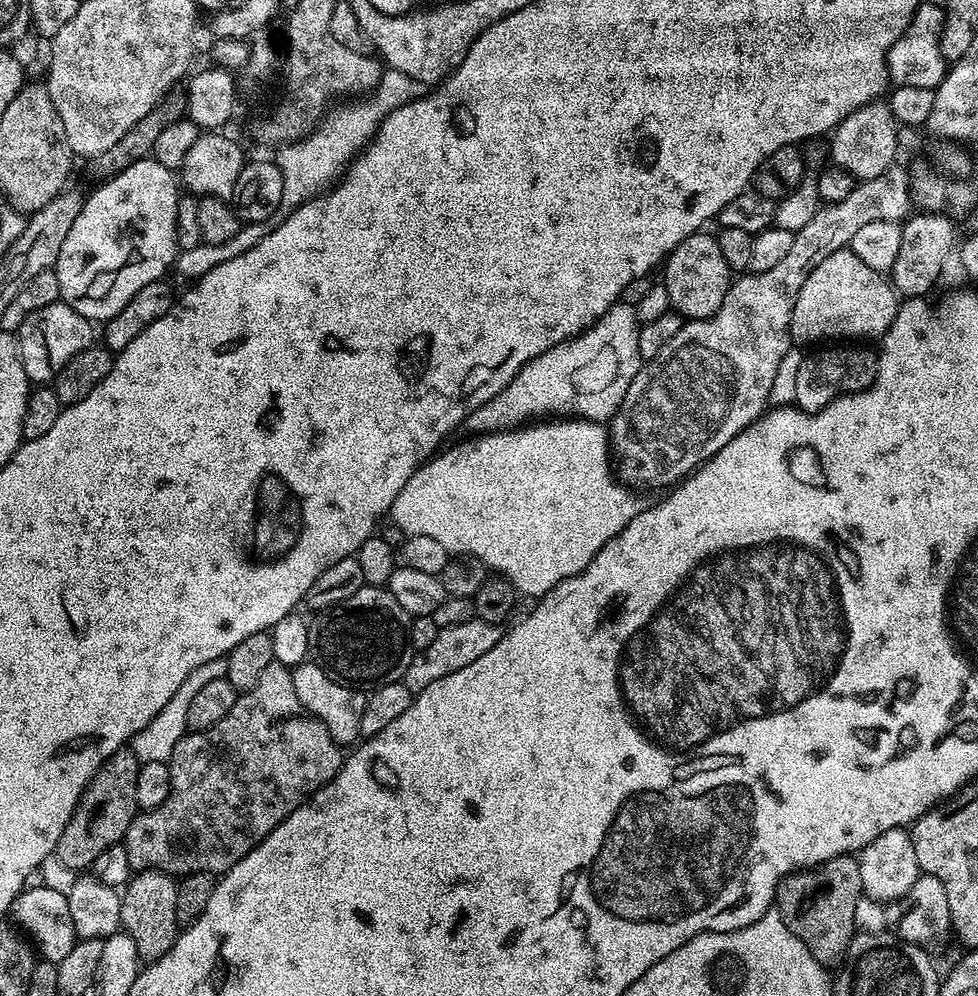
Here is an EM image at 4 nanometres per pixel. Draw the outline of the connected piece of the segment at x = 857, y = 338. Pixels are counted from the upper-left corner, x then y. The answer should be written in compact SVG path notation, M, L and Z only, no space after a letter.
M851 247L839 248L834 254L830 254L830 258L826 258L822 262L818 262L818 266L814 266L814 270L806 278L806 282L802 282L802 290L798 290L798 298L794 302L794 310L790 318L790 326L788 327L791 339L796 340L800 344L814 344L819 345L819 340L828 340L824 342L868 342L871 336L880 336L885 331L886 333L891 329L894 318L896 317L896 310L898 307L898 293L891 283L881 273L870 270L870 266L866 266L860 258L858 258L851 250Z

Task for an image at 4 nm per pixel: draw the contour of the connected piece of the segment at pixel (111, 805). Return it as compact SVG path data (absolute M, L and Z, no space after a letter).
M125 746L108 757L92 775L80 795L70 822L66 822L66 830L62 830L56 843L54 855L68 868L91 869L102 850L110 850L110 846L123 841L130 822L138 815L134 789L138 783L140 766L141 762L133 754L131 747Z

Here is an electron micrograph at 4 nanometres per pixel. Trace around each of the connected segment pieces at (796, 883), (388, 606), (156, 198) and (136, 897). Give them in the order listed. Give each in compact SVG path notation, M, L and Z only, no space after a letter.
M841 854L818 865L788 873L776 886L774 908L780 913L789 930L810 950L810 954L814 954L816 960L828 966L831 965L831 960L836 960L839 956L841 959L847 953L848 944L857 931L854 908L862 893L862 875L859 873L857 857L852 854Z
M363 586L345 600L317 611L308 626L308 647L315 663L330 676L349 686L379 686L403 681L413 653L408 643L410 615L398 604L387 587Z
M145 158L126 166L126 170L115 173L103 181L97 192L88 192L66 242L56 259L55 274L60 287L60 300L69 304L78 314L93 322L103 322L118 314L142 286L164 280L168 267L176 260L176 215L181 193L176 192L178 180L173 169L162 166L156 160Z
M146 868L137 871L122 889L120 923L123 931L134 940L138 952L145 961L151 962L166 954L166 950L170 950L170 946L176 940L176 886L177 881L168 873Z

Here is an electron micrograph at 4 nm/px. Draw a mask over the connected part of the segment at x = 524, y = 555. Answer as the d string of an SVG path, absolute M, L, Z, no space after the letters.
M548 418L545 420L548 420L545 424L528 422L523 426L472 434L469 435L469 440L464 440L461 444L454 445L453 448L445 447L439 454L433 455L425 464L421 464L416 469L416 473L412 475L410 482L406 482L406 486L402 486L402 490L398 490L398 498L394 498L390 509L391 523L397 524L404 532L405 537L426 534L426 538L434 538L441 546L446 546L446 550L450 554L470 555L480 559L488 570L508 580L521 597L542 597L566 578L579 576L586 570L586 566L590 566L590 562L598 554L598 550L602 550L602 546L606 546L606 542L613 540L632 521L637 514L638 505L636 505L635 498L632 497L631 490L627 488L629 485L627 483L619 484L612 477L612 468L608 465L610 432L603 423L585 418Z

